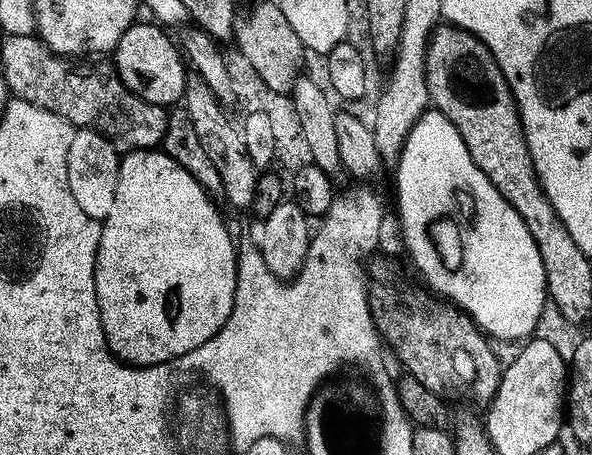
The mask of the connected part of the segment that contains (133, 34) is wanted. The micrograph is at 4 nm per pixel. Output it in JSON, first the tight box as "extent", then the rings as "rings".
{"extent":[115,22,187,108],"rings":[[[134,22],[133,26],[127,28],[121,40],[117,42],[115,48],[117,74],[121,76],[121,80],[130,91],[134,91],[137,96],[147,100],[148,103],[157,103],[163,108],[180,104],[187,82],[187,76],[185,76],[186,60],[183,58],[178,44],[176,47],[164,35],[165,31],[156,22],[141,22]]]}

